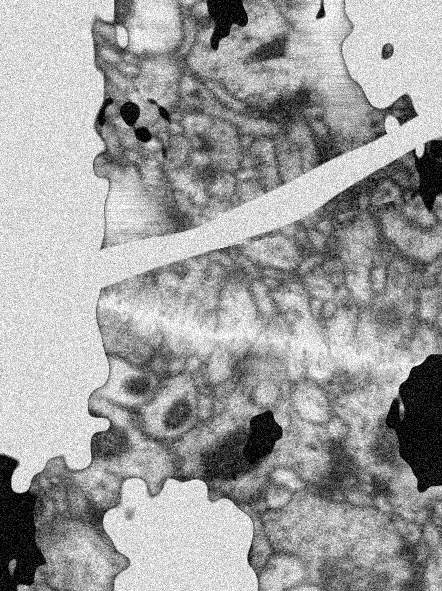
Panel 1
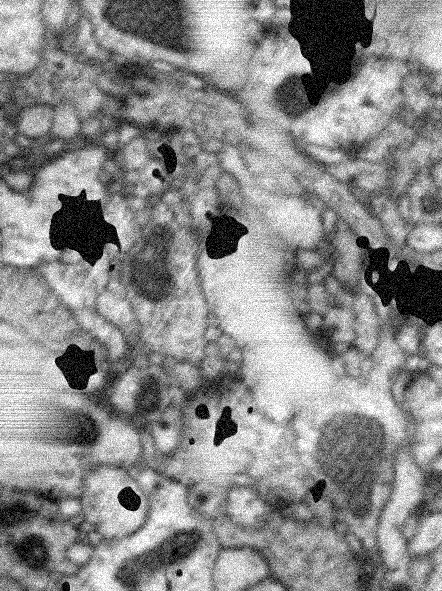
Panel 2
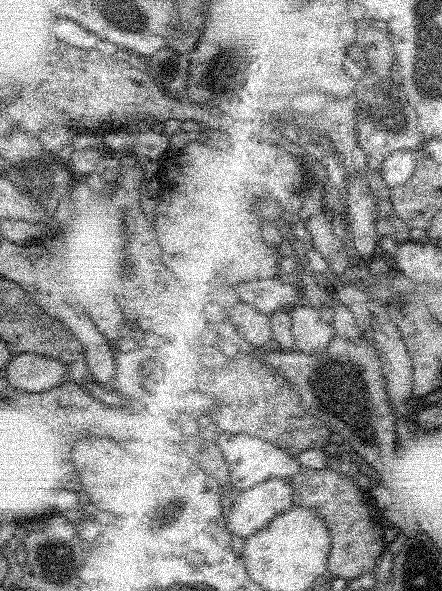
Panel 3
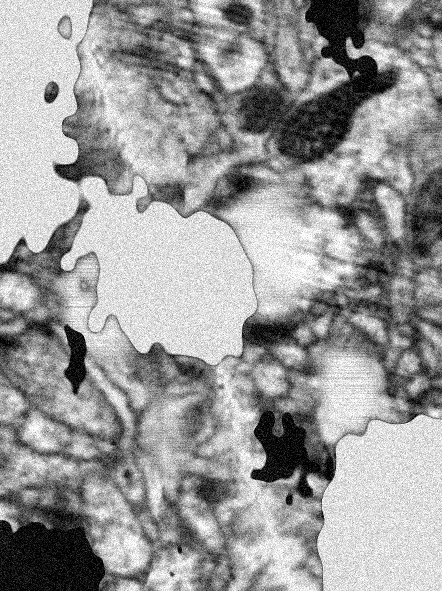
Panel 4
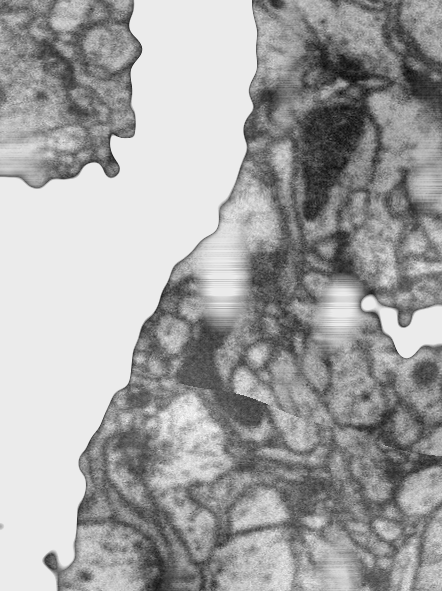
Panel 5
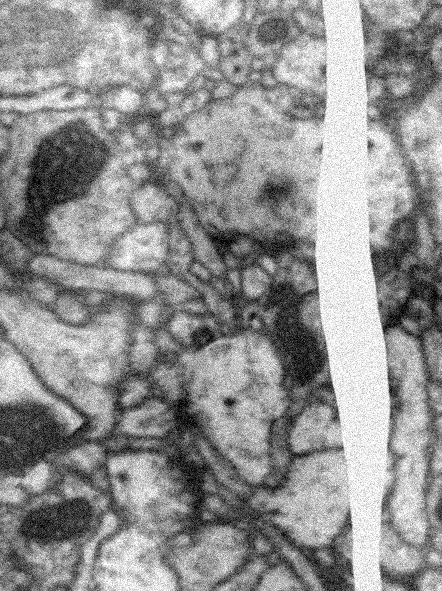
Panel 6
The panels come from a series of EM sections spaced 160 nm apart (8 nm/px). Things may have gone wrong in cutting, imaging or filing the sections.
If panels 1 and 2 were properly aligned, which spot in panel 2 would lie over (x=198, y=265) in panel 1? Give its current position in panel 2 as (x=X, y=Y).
(x=197, y=269)

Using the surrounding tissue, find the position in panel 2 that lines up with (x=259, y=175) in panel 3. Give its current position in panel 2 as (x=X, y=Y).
(x=295, y=229)

